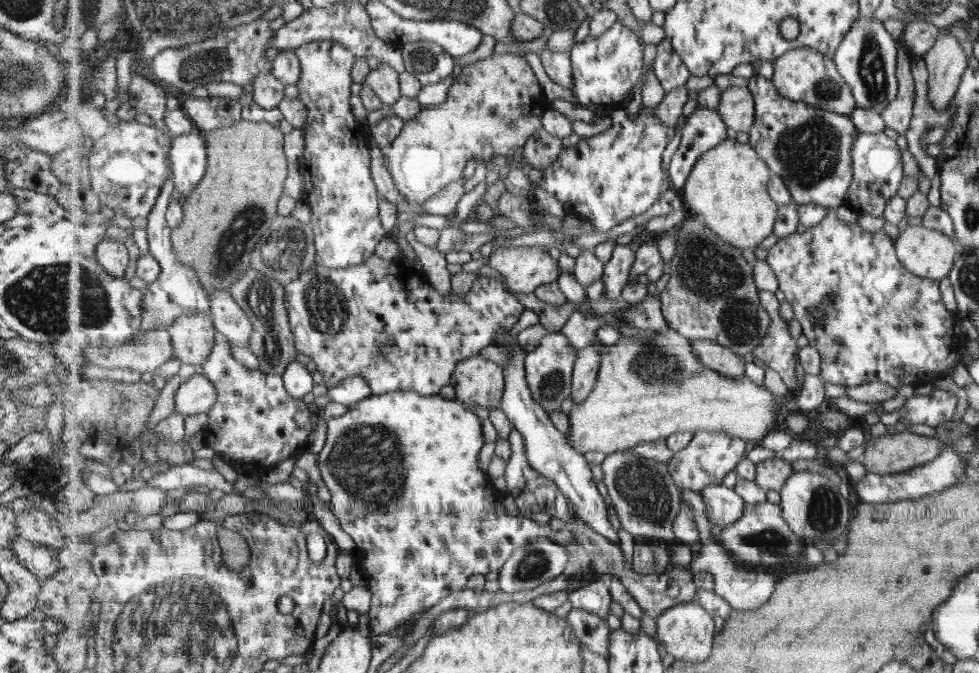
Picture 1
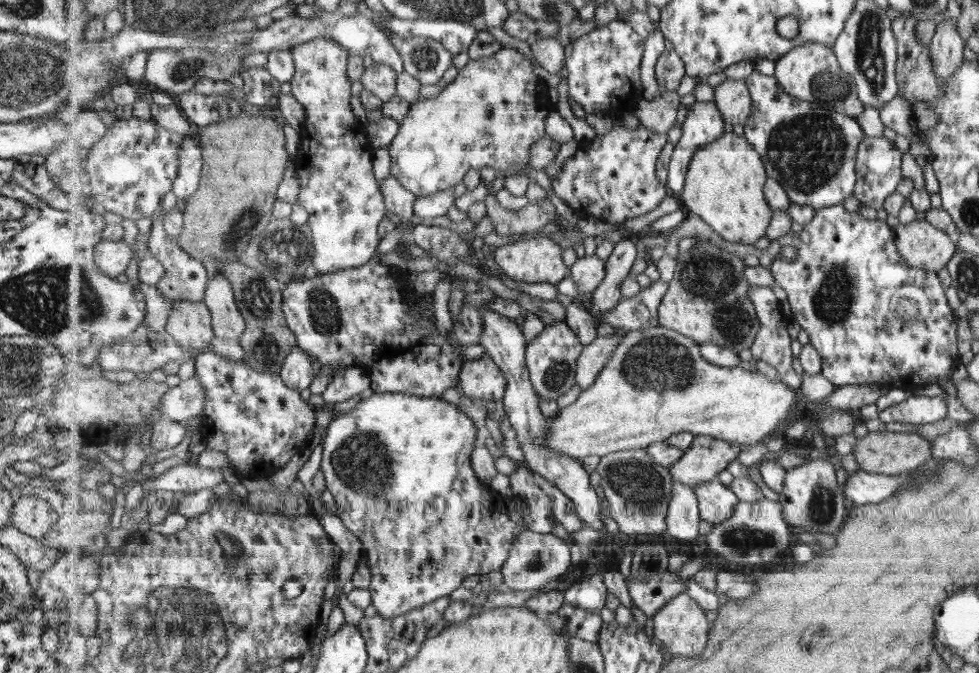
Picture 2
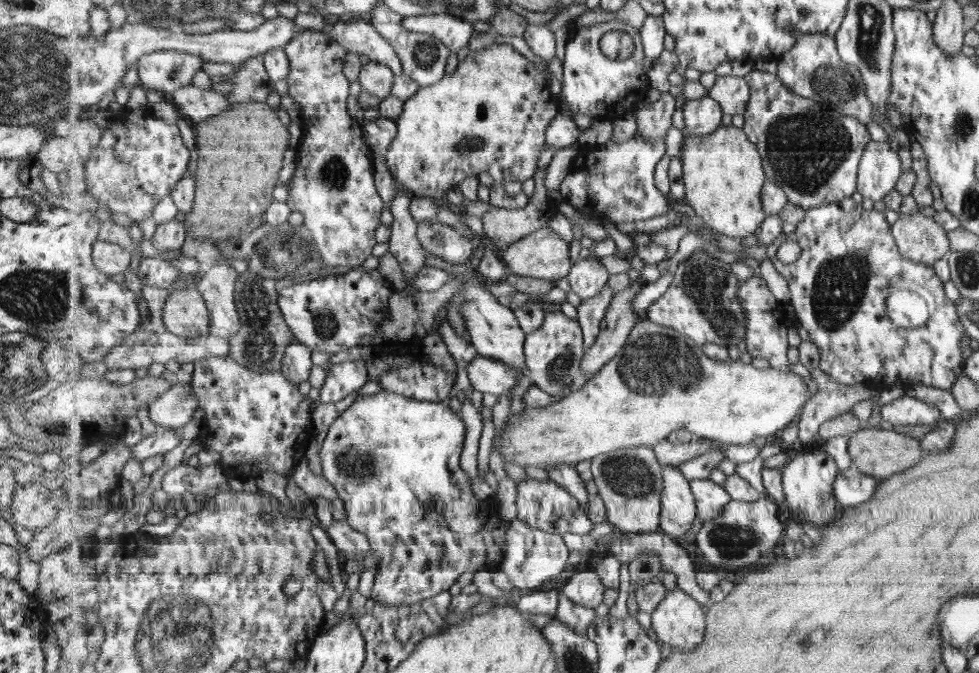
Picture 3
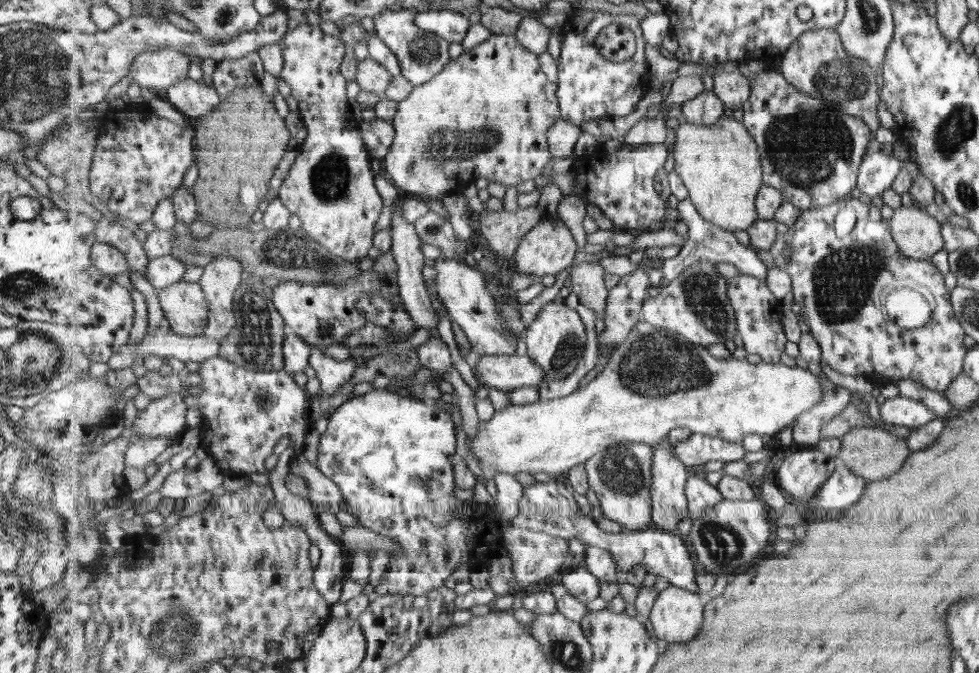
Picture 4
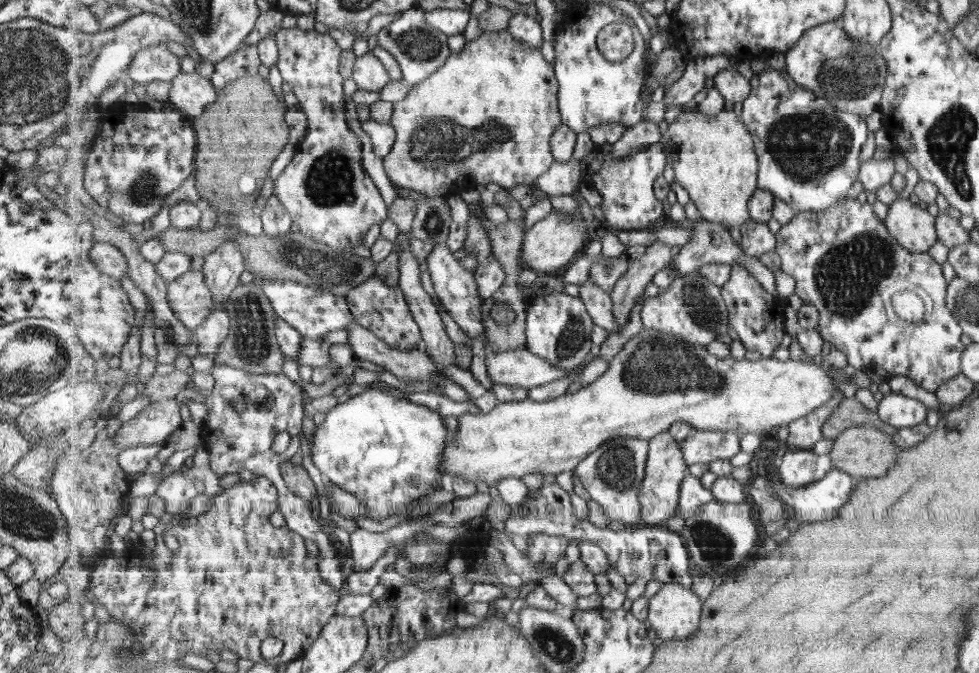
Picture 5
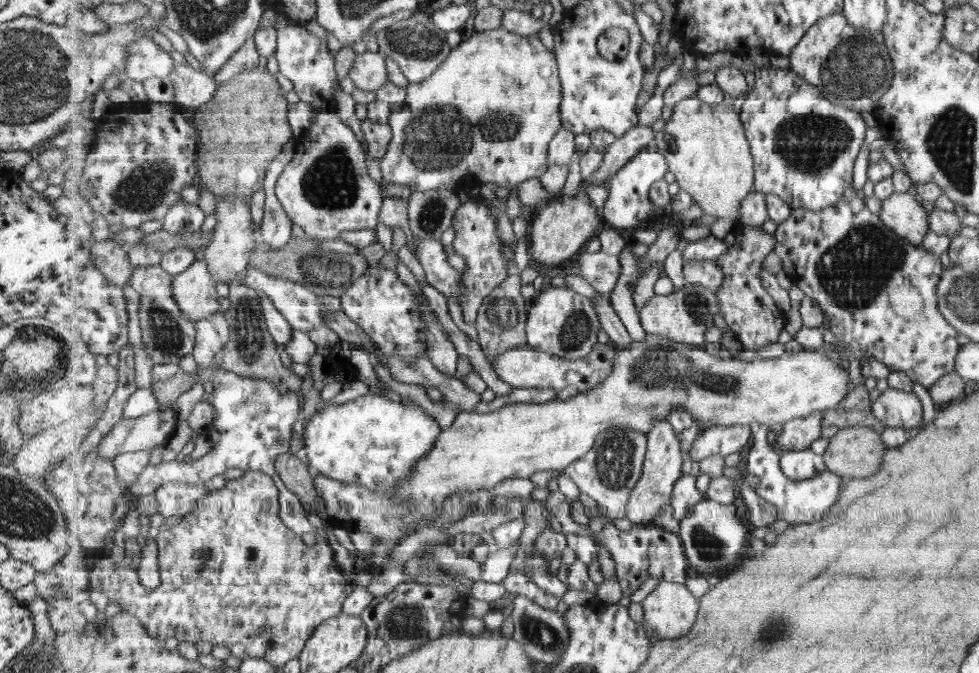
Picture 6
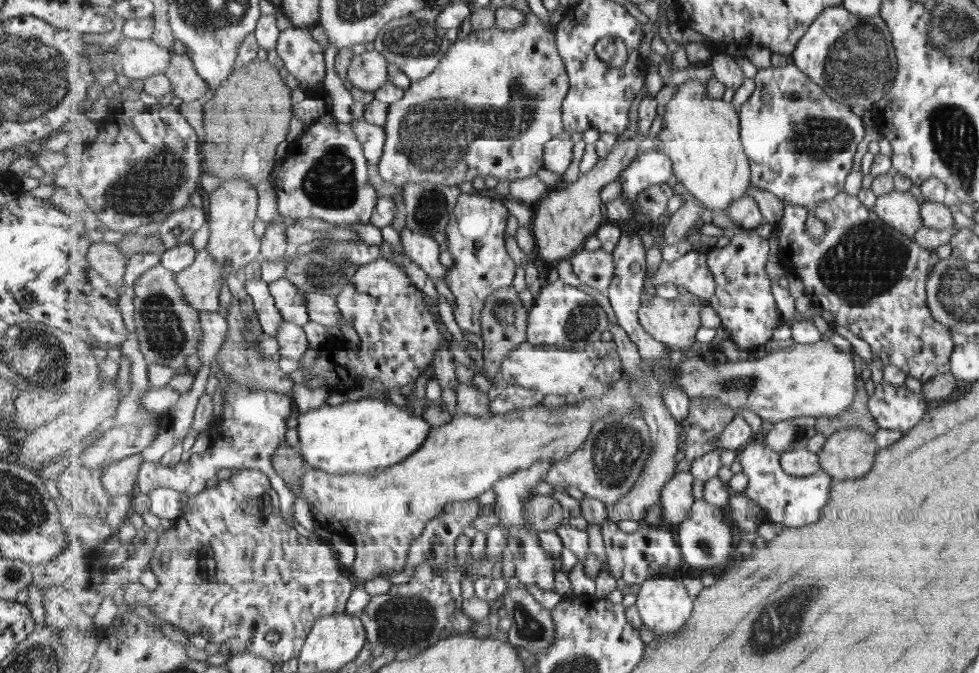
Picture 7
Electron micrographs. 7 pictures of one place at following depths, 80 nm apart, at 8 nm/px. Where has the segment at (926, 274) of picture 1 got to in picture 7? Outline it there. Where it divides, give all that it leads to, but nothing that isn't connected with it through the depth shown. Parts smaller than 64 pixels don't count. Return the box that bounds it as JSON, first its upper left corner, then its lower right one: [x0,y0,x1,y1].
[873,189,923,238]

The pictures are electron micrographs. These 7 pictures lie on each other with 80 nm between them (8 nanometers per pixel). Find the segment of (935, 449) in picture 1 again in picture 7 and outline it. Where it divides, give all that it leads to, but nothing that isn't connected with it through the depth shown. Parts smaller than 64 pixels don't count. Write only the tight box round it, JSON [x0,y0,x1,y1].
[818,427,879,480]

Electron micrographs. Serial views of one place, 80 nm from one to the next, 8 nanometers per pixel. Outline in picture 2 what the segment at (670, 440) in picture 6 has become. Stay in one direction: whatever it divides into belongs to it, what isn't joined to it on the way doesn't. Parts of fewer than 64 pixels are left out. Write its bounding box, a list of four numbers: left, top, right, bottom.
[667,481,700,541]

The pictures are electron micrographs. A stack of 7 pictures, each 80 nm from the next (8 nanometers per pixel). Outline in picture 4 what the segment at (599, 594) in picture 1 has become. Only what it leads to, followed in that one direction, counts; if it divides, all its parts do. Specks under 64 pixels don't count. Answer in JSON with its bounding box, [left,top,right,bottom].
[562,561,601,604]

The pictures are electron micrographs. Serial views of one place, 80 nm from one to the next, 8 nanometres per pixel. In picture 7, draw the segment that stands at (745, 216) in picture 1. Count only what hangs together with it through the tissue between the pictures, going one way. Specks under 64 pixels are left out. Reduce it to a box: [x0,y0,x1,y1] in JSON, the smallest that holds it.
[659,79,752,210]

